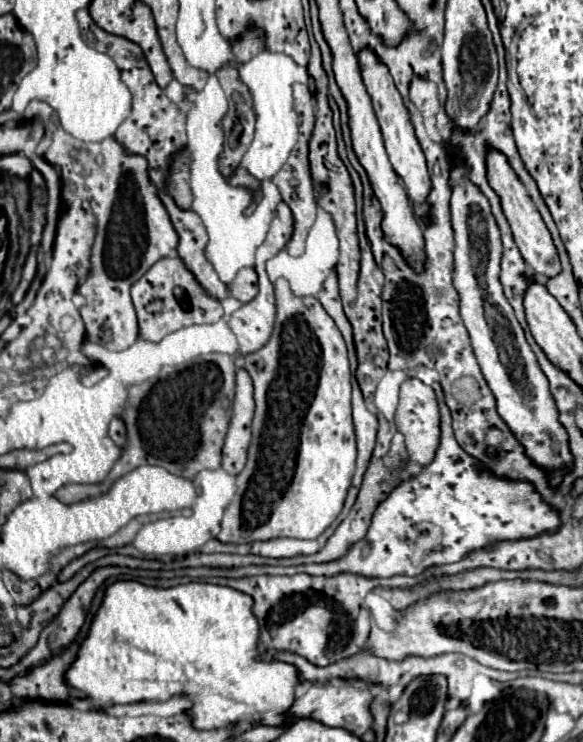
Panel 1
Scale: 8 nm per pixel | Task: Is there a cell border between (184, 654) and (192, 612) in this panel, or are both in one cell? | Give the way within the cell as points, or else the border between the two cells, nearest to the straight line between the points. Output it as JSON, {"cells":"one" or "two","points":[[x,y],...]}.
{"cells":"one","points":[[194,634]]}

